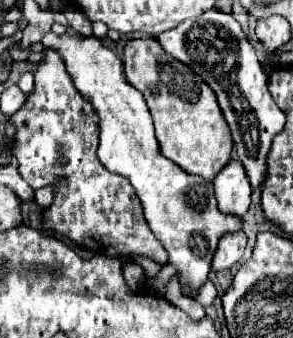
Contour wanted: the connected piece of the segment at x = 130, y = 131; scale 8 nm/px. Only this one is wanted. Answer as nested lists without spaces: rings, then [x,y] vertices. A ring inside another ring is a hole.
[[[47,31],[41,37],[41,43],[43,47],[61,55],[61,61],[65,63],[77,91],[95,105],[101,117],[101,141],[97,151],[101,163],[109,171],[131,181],[137,197],[143,203],[143,209],[147,209],[149,227],[167,249],[169,263],[179,271],[177,277],[183,285],[183,293],[189,295],[191,291],[197,291],[207,281],[219,237],[239,231],[241,219],[223,215],[217,209],[211,181],[185,173],[179,165],[161,155],[147,103],[143,95],[127,83],[123,63],[111,49],[103,47],[95,37],[71,33],[55,35],[53,31]]]

